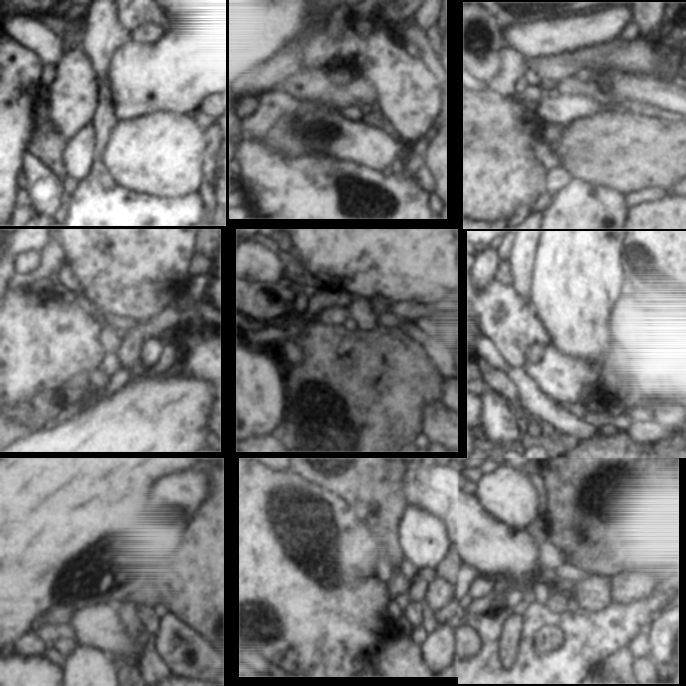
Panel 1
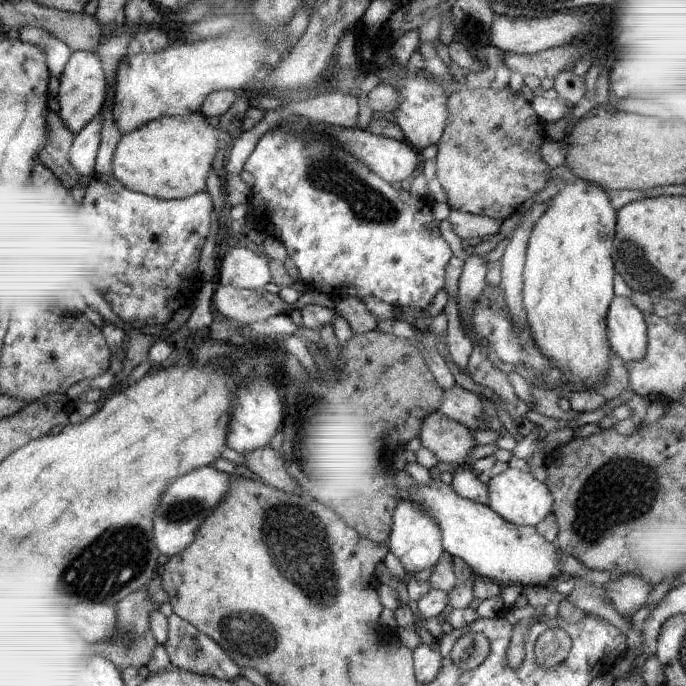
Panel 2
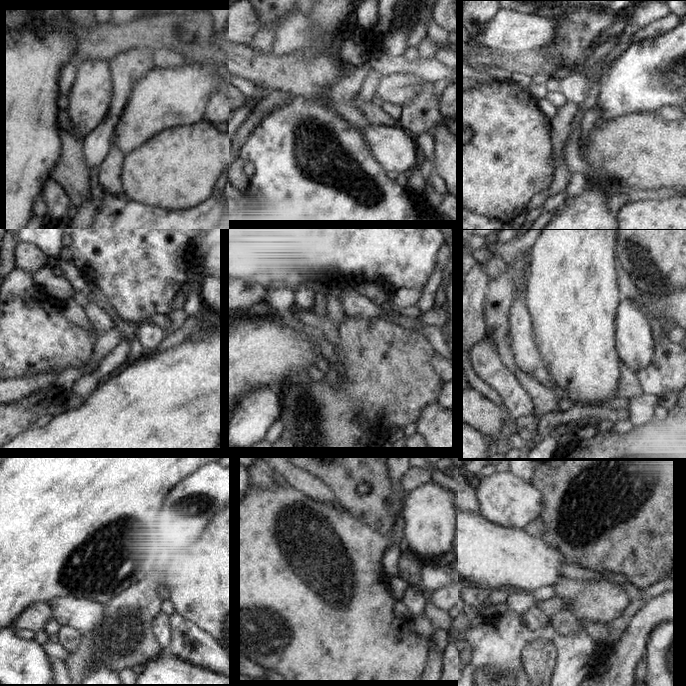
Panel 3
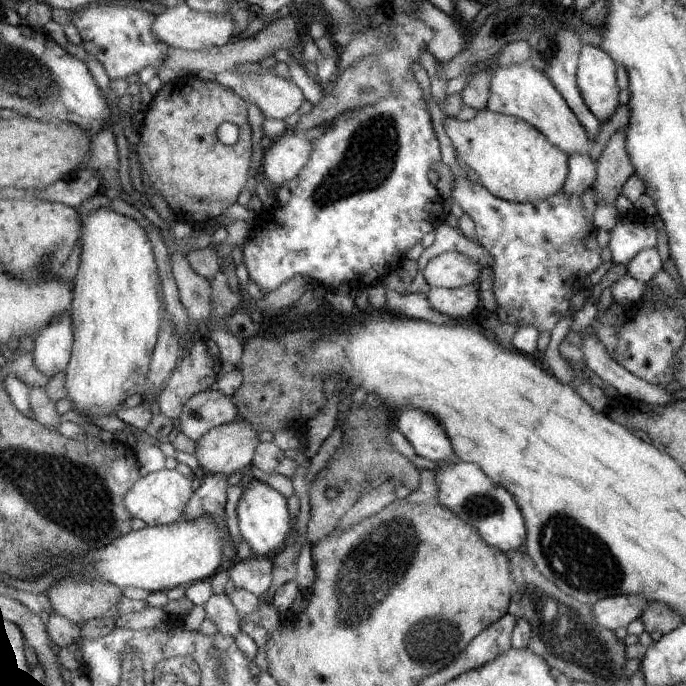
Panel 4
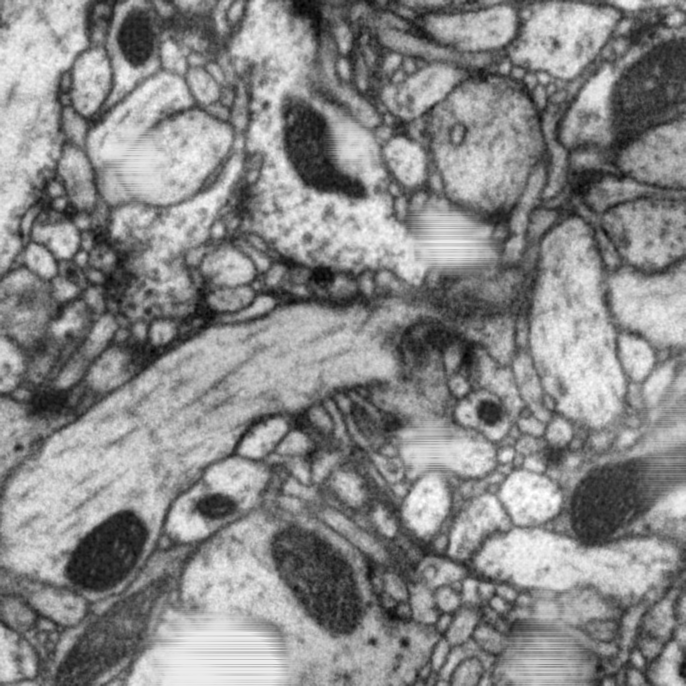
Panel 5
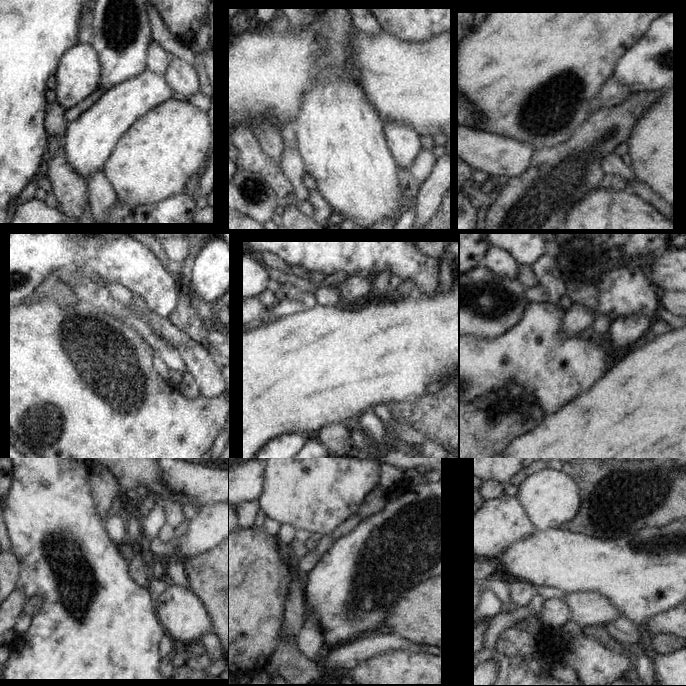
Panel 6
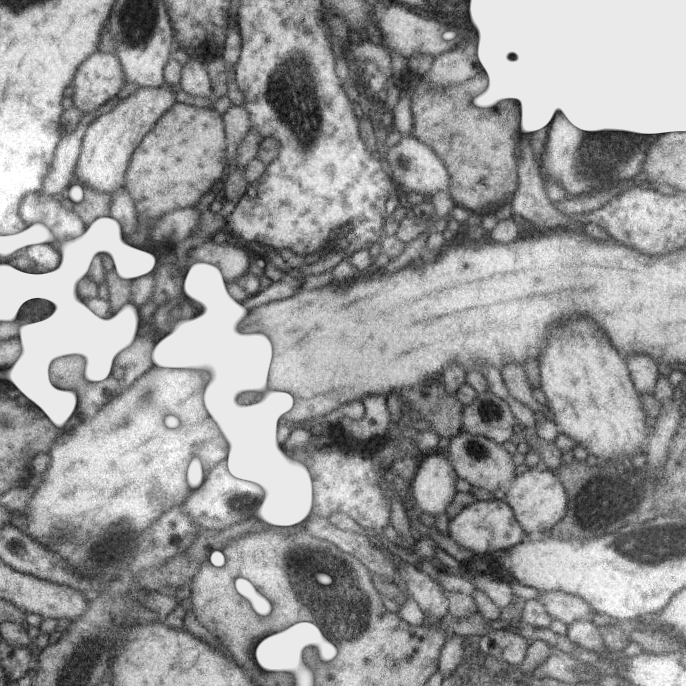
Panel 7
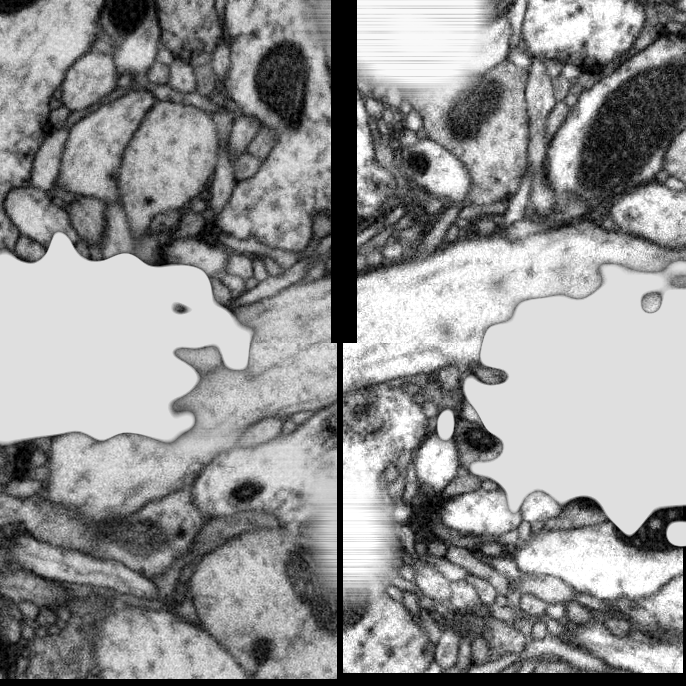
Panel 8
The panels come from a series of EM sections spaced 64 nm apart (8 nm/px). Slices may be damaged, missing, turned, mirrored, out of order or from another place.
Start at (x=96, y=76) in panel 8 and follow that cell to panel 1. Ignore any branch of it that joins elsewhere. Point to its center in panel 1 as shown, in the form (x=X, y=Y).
(x=73, y=98)

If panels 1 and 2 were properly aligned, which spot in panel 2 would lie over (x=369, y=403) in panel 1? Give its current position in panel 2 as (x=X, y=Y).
(x=363, y=409)

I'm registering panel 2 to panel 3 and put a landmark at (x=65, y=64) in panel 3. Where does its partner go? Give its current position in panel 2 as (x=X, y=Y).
(x=59, y=54)

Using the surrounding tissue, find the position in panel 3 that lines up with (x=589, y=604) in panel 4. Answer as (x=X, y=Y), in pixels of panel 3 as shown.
(x=96, y=601)

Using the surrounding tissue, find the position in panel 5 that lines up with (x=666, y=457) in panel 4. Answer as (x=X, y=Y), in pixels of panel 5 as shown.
(x=19, y=457)

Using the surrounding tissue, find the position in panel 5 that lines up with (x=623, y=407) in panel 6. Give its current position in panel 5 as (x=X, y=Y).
(x=164, y=402)

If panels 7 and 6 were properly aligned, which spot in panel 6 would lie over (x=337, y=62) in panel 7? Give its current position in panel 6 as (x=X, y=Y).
(x=107, y=512)

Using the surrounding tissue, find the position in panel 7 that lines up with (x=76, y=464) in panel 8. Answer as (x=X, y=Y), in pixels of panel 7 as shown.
(x=82, y=471)

